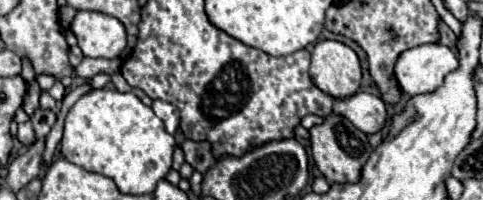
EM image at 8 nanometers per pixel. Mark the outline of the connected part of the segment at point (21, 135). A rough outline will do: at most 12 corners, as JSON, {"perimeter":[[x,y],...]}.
{"perimeter":[[32,122],[18,124],[16,138],[24,146],[36,142],[36,134]]}

